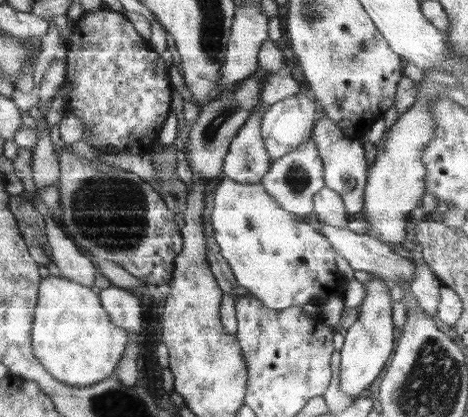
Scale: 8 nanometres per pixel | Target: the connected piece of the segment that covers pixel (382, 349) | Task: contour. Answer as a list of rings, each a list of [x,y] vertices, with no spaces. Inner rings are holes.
[[[373,276],[363,286],[365,294],[362,303],[357,307],[357,318],[347,327],[342,349],[339,350],[338,389],[351,398],[356,398],[376,379],[395,345],[388,295],[390,287],[378,276]]]

